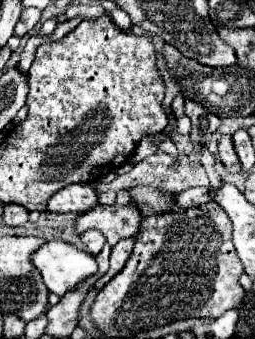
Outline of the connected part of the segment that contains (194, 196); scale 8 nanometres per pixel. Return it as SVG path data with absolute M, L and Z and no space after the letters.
M191 187L191 189L177 195L177 205L185 209L185 207L191 207L191 205L209 203L209 201L213 201L215 191L217 191L215 187Z

